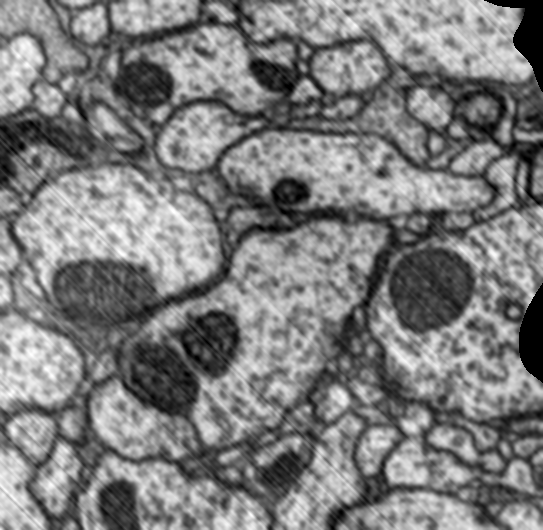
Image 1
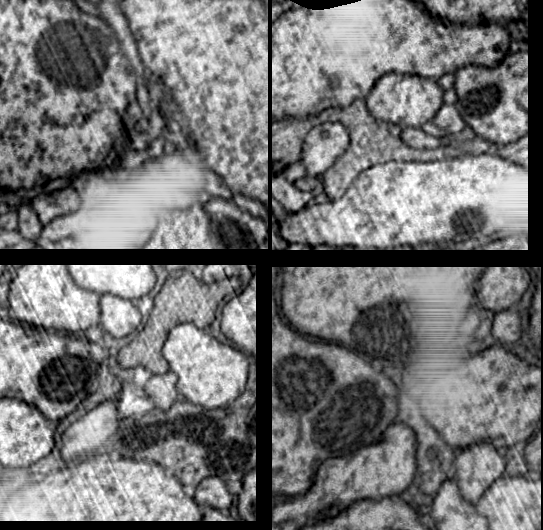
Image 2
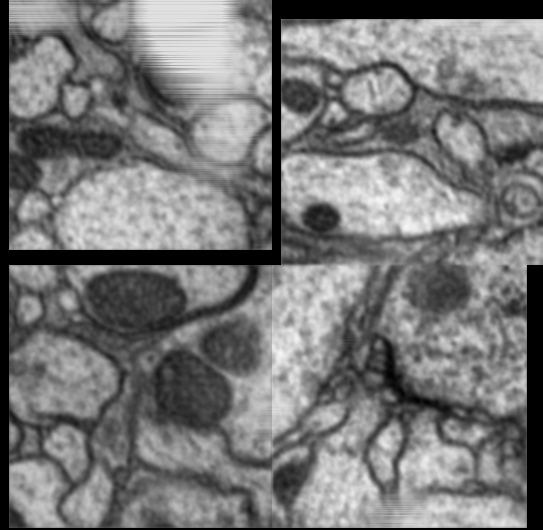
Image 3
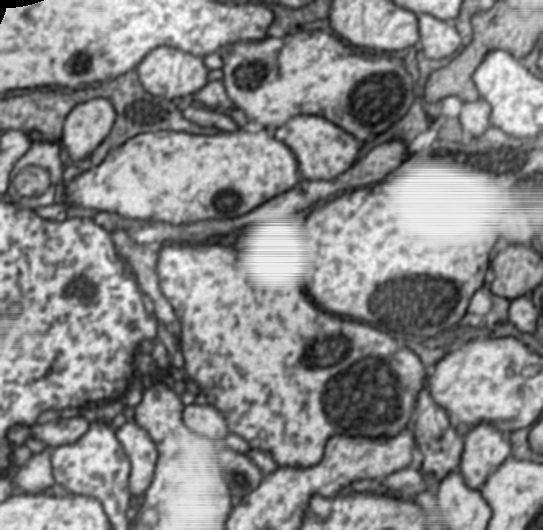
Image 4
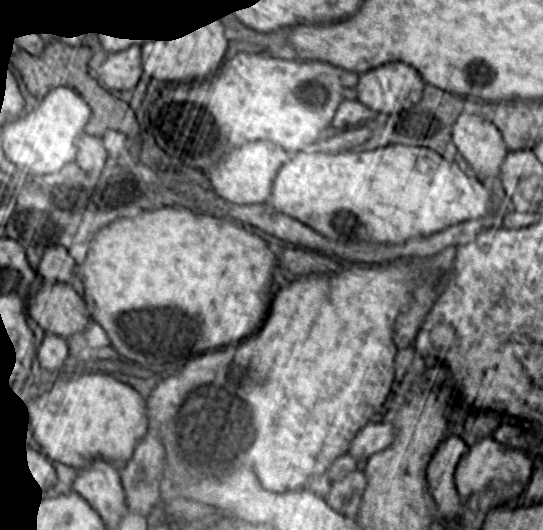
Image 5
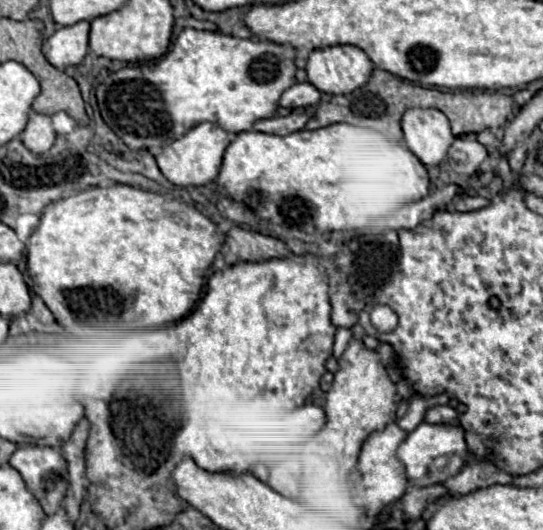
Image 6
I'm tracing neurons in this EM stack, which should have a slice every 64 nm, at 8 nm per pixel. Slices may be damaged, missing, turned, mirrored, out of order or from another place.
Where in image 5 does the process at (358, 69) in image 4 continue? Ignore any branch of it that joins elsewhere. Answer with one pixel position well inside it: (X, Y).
(254, 98)

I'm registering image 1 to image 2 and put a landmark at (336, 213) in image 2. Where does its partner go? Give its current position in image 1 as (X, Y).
(424, 180)

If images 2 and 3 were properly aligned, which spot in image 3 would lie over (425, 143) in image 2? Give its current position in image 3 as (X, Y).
(357, 136)

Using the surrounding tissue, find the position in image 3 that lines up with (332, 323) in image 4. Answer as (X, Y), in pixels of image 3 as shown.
(219, 320)

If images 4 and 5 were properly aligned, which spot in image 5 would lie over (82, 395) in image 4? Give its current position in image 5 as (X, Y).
(497, 405)

